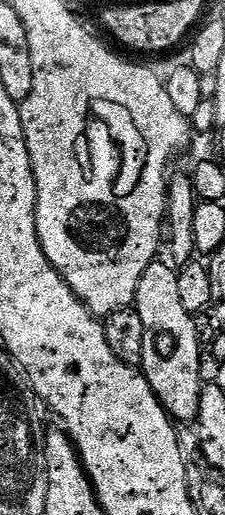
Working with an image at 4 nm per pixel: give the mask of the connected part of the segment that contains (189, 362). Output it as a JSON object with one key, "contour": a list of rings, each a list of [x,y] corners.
{"contour":[[[156,260],[145,268],[135,293],[133,308],[145,324],[145,352],[141,372],[153,388],[157,400],[176,423],[191,424],[198,417],[201,343],[195,331],[195,318],[181,304],[179,275],[166,261]]]}

